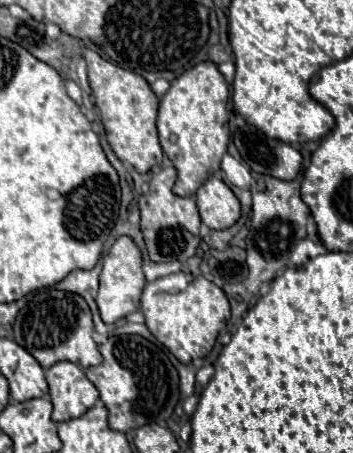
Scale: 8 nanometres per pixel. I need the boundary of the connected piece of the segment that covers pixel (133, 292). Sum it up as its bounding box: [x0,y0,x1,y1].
[95,236,145,324]

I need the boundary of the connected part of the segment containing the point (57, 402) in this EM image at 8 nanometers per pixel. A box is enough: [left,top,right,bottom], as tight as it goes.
[45,362,99,422]

